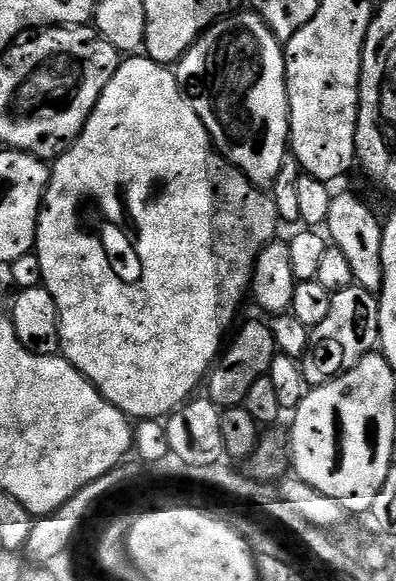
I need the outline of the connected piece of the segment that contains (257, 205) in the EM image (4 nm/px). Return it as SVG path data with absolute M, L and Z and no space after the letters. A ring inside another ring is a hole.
M128 57L121 62L114 77L110 77L110 85L102 89L102 97L98 97L98 105L94 105L76 142L51 164L48 191L44 194L44 206L36 223L34 250L42 264L42 286L50 293L50 297L54 297L54 305L58 305L60 351L63 358L69 359L100 390L106 401L113 403L133 420L139 421L163 420L177 407L183 407L193 396L195 391L192 390L199 383L201 386L211 372L225 342L224 330L231 325L232 318L240 307L240 298L249 294L252 270L256 258L260 256L260 249L277 238L276 226L281 226L282 220L271 194L255 187L216 150L194 105L180 88L175 70L147 57L136 58L140 57Z

